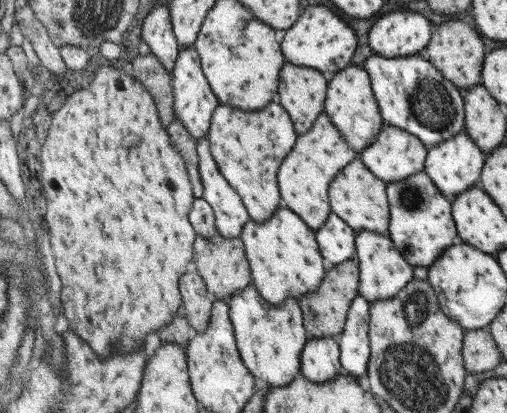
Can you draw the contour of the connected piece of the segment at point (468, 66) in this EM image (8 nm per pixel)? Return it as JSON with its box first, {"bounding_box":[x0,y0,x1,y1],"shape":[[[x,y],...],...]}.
{"bounding_box":[423,18,485,91],"shape":[[[453,18],[451,21],[435,27],[423,53],[445,78],[453,82],[461,91],[465,91],[482,82],[481,74],[485,59],[483,40],[482,35],[475,31],[471,25]]]}

